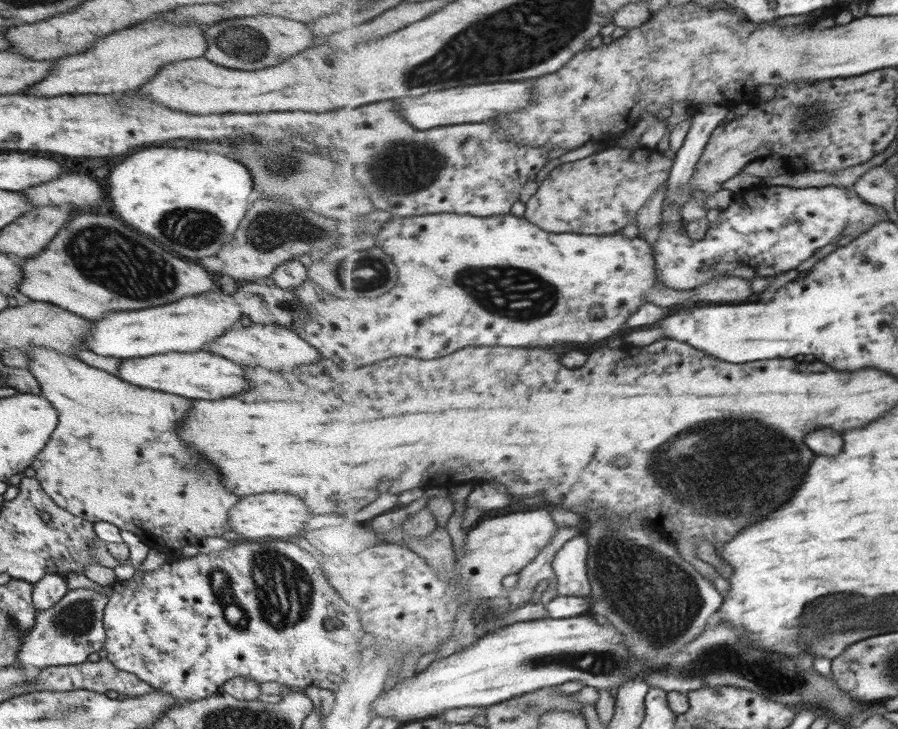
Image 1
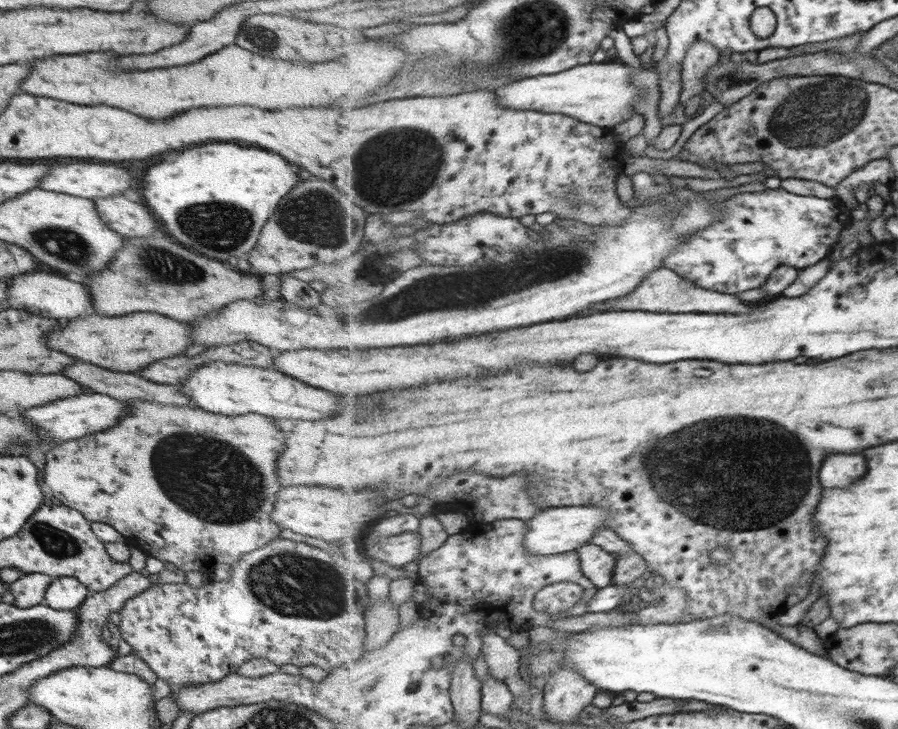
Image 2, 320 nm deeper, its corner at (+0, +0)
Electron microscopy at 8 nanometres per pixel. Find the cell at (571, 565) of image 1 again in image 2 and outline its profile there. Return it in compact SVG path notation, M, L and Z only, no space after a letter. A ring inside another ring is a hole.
M594 542L578 550L586 576L593 579L598 587L606 588L616 584L614 570L618 562L617 554L608 552L603 546Z

